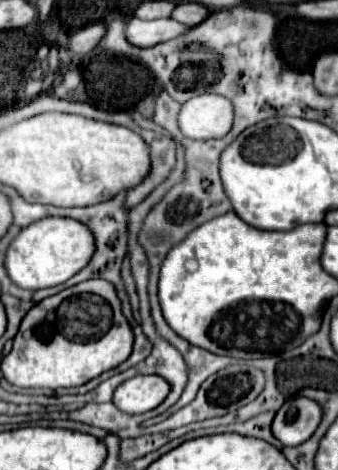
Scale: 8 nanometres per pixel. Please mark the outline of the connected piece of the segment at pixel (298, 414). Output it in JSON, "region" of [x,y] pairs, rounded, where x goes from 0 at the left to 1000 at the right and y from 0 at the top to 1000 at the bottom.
{"region":[[[873,845],[820,874],[802,917],[837,951],[879,951],[926,926],[944,896],[950,866],[908,845]]]}

